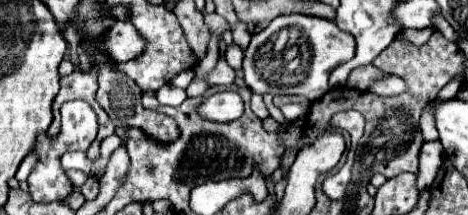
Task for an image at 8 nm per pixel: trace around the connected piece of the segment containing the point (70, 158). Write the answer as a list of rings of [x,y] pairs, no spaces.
[[[75,151],[75,153],[65,153],[65,157],[61,157],[61,165],[63,169],[79,169],[89,177],[97,177],[101,179],[105,173],[105,167],[95,167],[95,161],[83,157],[83,153]]]

